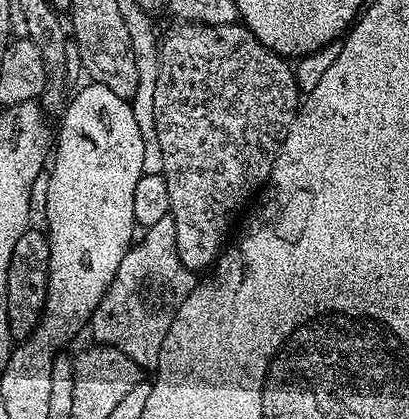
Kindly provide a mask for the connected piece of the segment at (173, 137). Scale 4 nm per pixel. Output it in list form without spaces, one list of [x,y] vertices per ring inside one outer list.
[[[197,21],[174,23],[174,26],[166,33],[162,45],[157,46],[158,51],[158,74],[154,84],[152,95],[152,107],[156,119],[156,139],[160,139],[160,151],[164,155],[164,167],[161,175],[166,178],[168,196],[170,202],[169,216],[174,220],[176,227],[176,251],[178,258],[184,263],[184,267],[191,271],[198,269],[209,270],[217,262],[224,249],[227,240],[226,232],[234,221],[234,216],[242,209],[242,204],[250,196],[257,194],[270,179],[270,172],[274,161],[278,158],[278,149],[282,146],[282,140],[286,137],[288,127],[292,123],[294,114],[297,113],[300,104],[300,90],[296,80],[295,70],[287,58],[278,53],[273,53],[252,31],[241,23],[232,25],[200,25]]]

